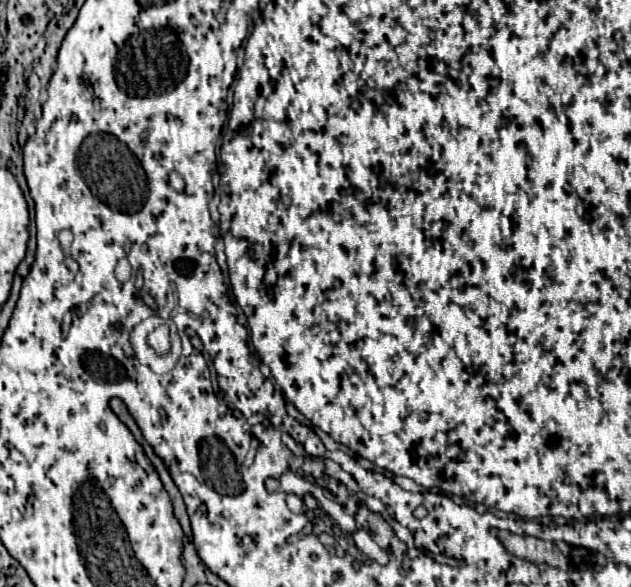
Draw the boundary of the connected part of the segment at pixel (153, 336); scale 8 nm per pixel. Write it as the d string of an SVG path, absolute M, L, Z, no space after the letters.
M162 323L158 329L154 329L154 331L148 335L148 343L152 343L158 353L168 353L170 347L172 347L172 341L170 341L170 327Z

